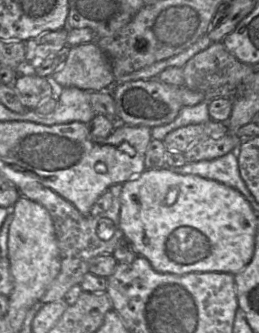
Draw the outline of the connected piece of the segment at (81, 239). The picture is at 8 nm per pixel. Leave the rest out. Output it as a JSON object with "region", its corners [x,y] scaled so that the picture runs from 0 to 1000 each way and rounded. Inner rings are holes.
{"region":[[[475,553],[421,562],[355,619],[340,646],[317,643],[266,604],[216,577],[174,562],[97,562],[73,571],[81,592],[135,604],[181,628],[201,652],[212,703],[232,751],[236,805],[158,892],[162,913],[236,904],[255,880],[290,856],[305,856],[344,820],[344,787],[355,775],[432,763],[459,724],[479,712],[463,682],[463,622]]]}

